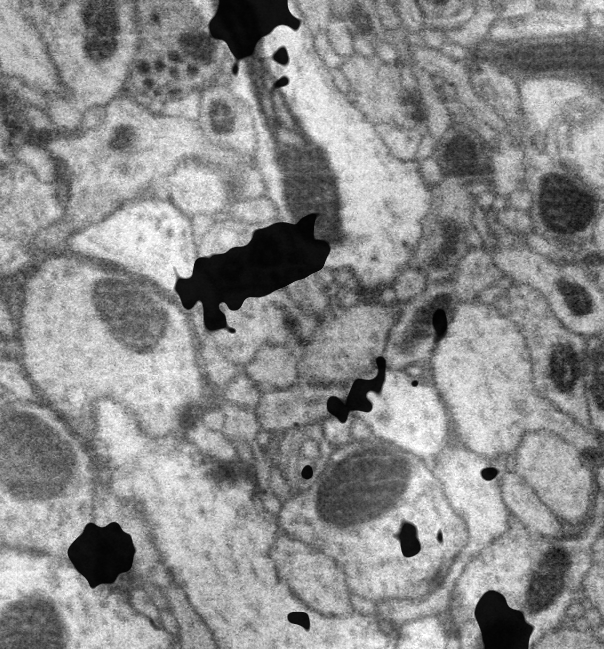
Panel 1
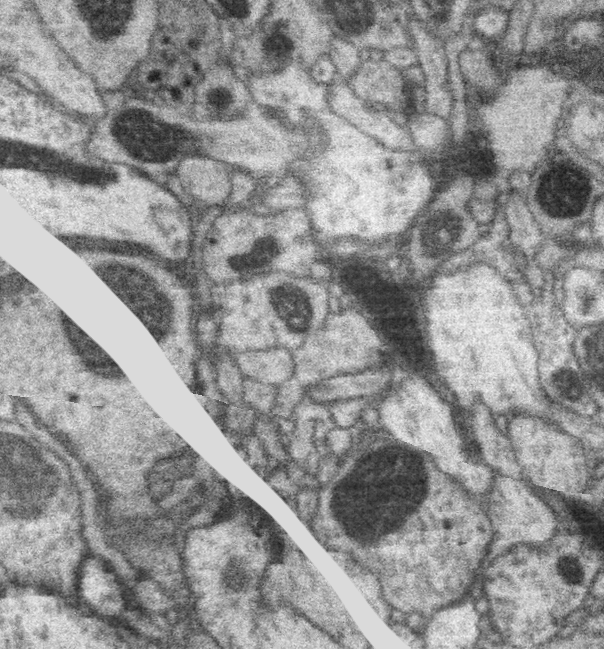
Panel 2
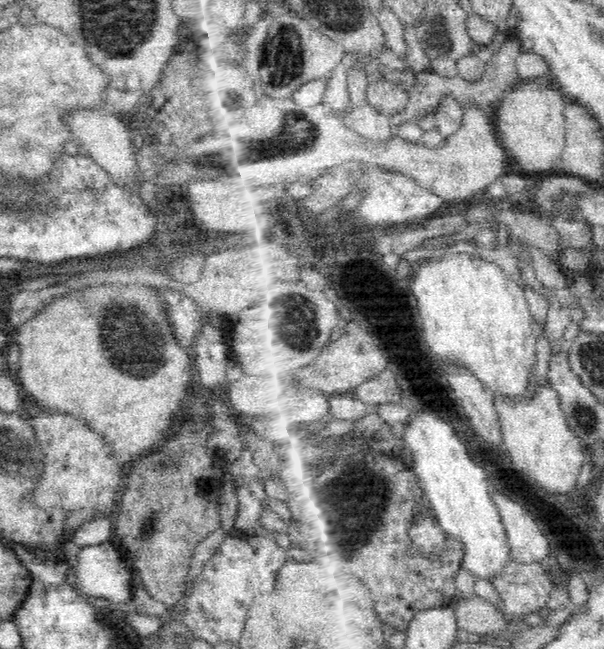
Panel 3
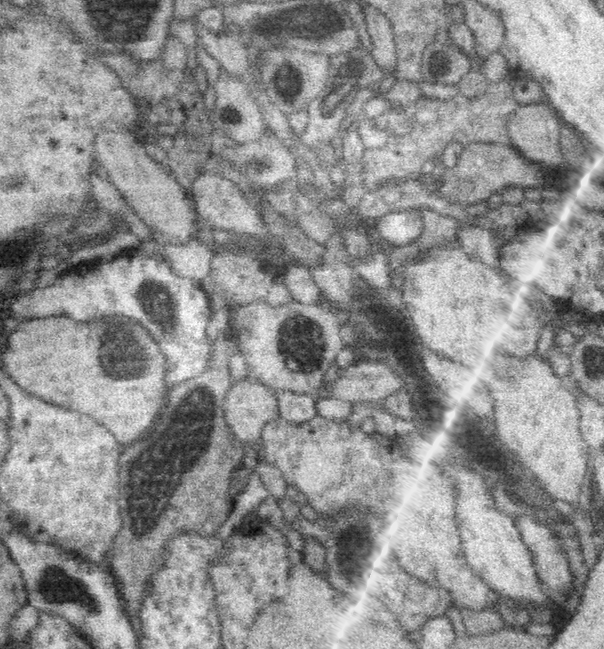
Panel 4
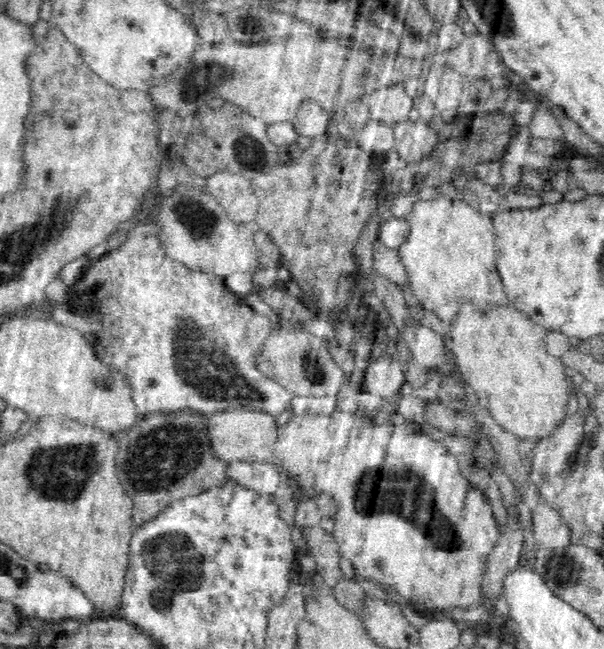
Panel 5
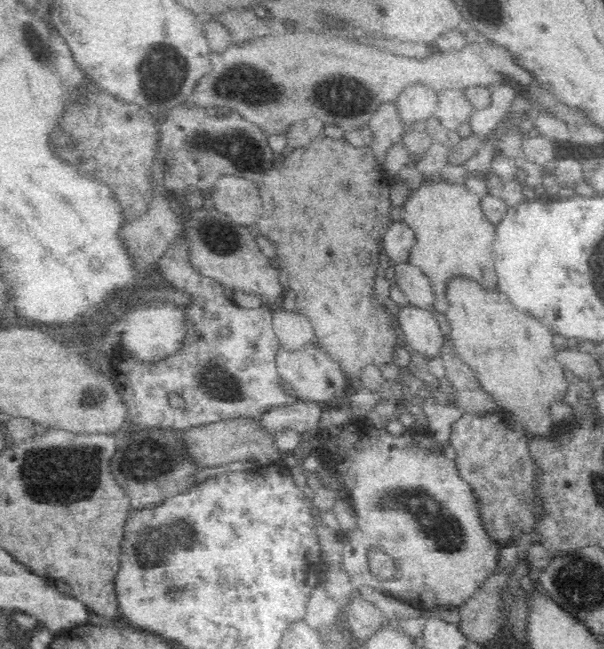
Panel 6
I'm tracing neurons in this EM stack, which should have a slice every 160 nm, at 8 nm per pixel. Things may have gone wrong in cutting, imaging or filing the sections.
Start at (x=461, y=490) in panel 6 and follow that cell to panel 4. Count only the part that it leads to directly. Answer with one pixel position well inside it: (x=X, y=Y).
(x=336, y=467)

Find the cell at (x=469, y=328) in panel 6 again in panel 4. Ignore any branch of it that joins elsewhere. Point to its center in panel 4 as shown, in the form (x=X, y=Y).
(x=537, y=418)

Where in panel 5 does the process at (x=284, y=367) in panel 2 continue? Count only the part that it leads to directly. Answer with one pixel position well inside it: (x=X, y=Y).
(x=242, y=434)

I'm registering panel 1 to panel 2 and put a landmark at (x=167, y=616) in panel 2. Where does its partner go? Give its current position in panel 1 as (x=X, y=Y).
(x=164, y=604)

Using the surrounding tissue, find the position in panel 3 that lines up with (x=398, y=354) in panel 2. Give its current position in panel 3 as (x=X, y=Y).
(x=396, y=360)

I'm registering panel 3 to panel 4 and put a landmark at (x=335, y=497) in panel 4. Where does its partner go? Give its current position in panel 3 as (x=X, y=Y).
(x=335, y=484)

